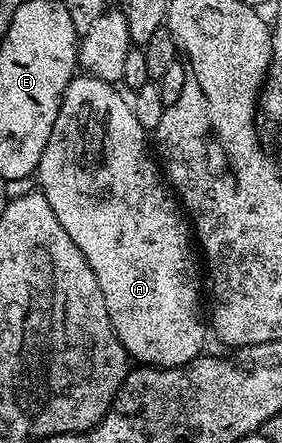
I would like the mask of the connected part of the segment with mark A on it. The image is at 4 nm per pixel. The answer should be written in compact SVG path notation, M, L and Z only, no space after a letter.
M76 75L69 83L62 96L60 111L56 115L56 123L52 123L52 135L48 135L48 147L44 147L44 155L40 159L36 170L38 177L37 188L48 199L48 207L52 207L52 215L60 219L60 227L68 231L68 239L80 247L80 255L88 259L88 267L92 267L92 275L96 275L96 283L100 283L100 295L104 295L104 307L110 316L110 326L116 331L120 343L126 349L135 362L146 367L159 369L177 369L179 365L187 365L195 357L203 352L202 344L208 337L208 325L204 320L204 309L198 306L198 269L200 273L200 261L196 256L196 245L192 240L192 229L184 216L184 210L171 186L164 180L157 164L150 165L152 153L146 150L148 145L147 130L136 123L136 115L131 102L126 101L117 93L115 86L109 81L101 81L95 77Z

